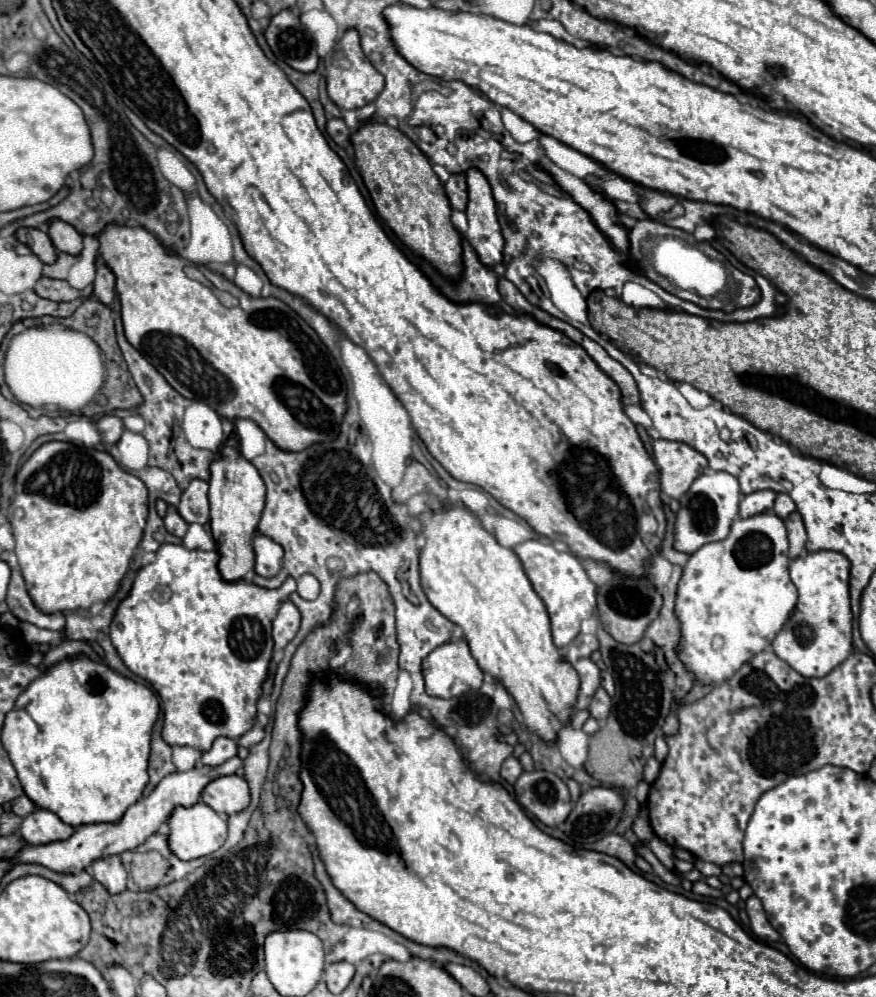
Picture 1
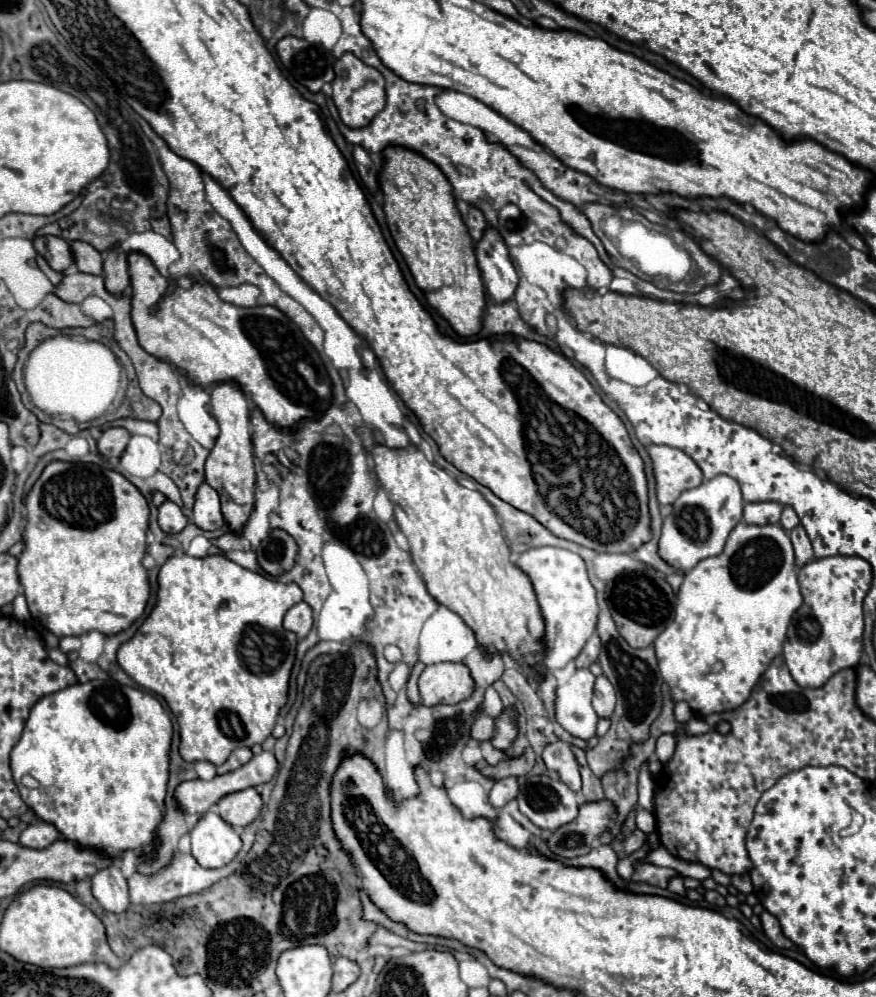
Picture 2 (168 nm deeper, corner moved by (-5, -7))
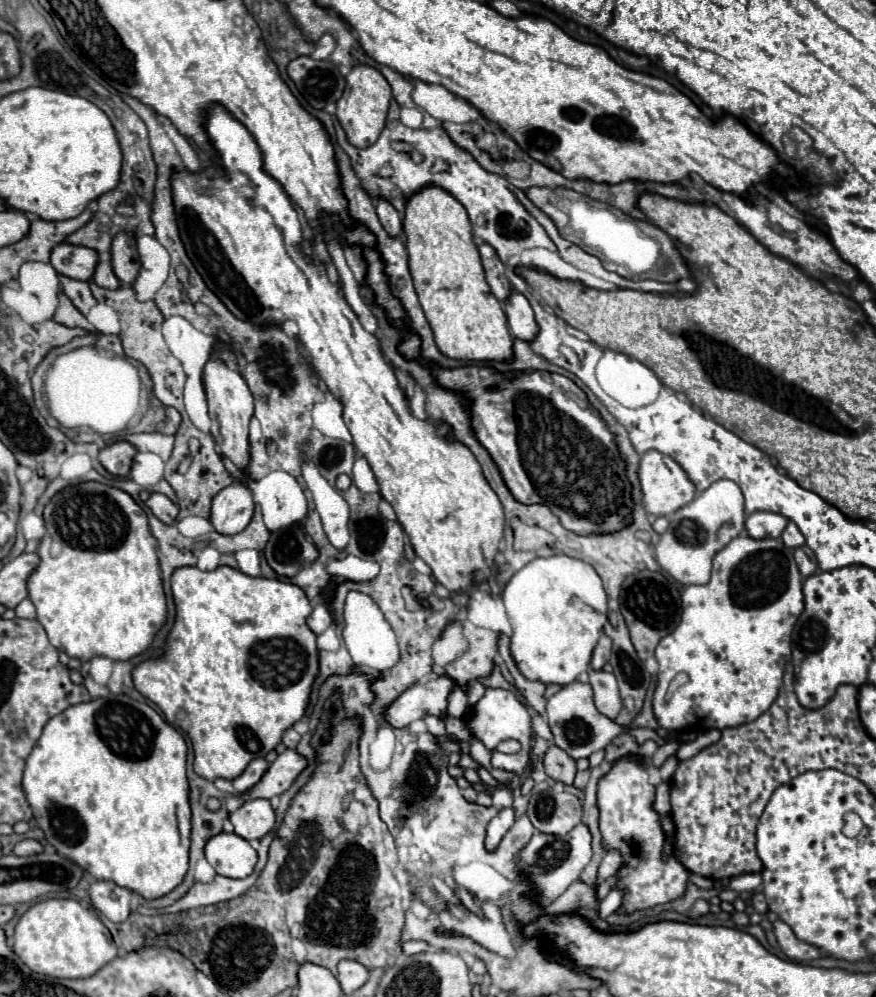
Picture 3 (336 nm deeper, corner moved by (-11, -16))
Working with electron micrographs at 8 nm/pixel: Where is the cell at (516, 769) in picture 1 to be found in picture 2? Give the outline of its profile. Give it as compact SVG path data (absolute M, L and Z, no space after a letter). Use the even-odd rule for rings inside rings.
M505 777L501 781L495 781L491 793L489 793L489 801L495 809L499 807L505 807L511 799L517 797L517 791L519 791L519 783L517 783L517 777Z

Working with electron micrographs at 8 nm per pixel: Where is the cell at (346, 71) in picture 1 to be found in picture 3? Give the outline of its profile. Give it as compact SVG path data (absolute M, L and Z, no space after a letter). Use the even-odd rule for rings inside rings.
M363 64L351 68L351 72L347 74L345 92L343 92L341 100L337 102L337 118L347 134L347 140L353 146L367 148L367 146L377 142L377 136L385 128L389 102L391 102L391 86L383 78L381 72L377 72L371 66L363 66Z

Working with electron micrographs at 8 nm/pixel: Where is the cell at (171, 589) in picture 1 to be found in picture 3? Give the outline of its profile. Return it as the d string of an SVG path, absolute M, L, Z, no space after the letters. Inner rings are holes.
M183 566L177 568L171 576L171 590L173 590L173 600L175 600L175 624L165 640L165 652L159 658L153 660L145 660L141 664L137 664L131 672L135 688L153 704L157 704L161 708L161 712L165 714L167 722L171 722L173 726L181 728L193 744L193 752L195 752L195 762L193 762L193 770L207 778L207 780L215 780L215 778L235 778L239 776L245 766L255 760L255 758L265 758L279 742L281 736L287 728L291 728L297 720L301 720L301 716L305 714L307 702L309 702L309 690L311 684L317 676L317 646L315 646L315 634L307 628L305 618L311 614L311 602L307 600L305 592L301 588L297 588L291 582L283 582L283 580L269 580L269 578L253 578L247 576L243 572L239 572L237 568L231 566L219 566L211 572L203 572L197 566Z

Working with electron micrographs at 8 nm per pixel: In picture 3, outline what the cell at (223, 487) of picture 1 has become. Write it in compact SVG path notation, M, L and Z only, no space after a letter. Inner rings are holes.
M211 358L205 366L205 394L209 404L209 416L211 416L211 436L217 442L219 454L229 458L237 470L245 470L249 466L249 422L253 418L253 396L245 384L245 378L231 370L221 358Z

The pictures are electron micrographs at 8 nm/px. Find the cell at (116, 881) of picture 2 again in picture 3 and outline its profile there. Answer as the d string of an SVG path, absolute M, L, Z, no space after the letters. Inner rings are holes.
M93 882L89 896L93 906L111 922L125 922L131 914L131 890L121 888L115 882Z

